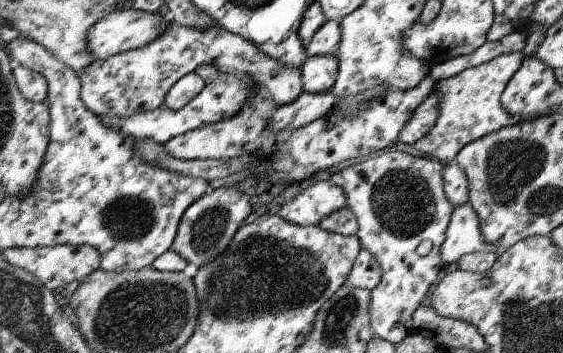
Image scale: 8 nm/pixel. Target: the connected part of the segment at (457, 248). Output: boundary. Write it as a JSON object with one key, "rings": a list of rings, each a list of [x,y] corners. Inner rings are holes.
{"rings":[[[467,202],[455,207],[445,244],[442,245],[442,261],[445,265],[455,264],[464,255],[475,251],[493,251],[497,255],[503,252],[483,240],[477,213]]]}

